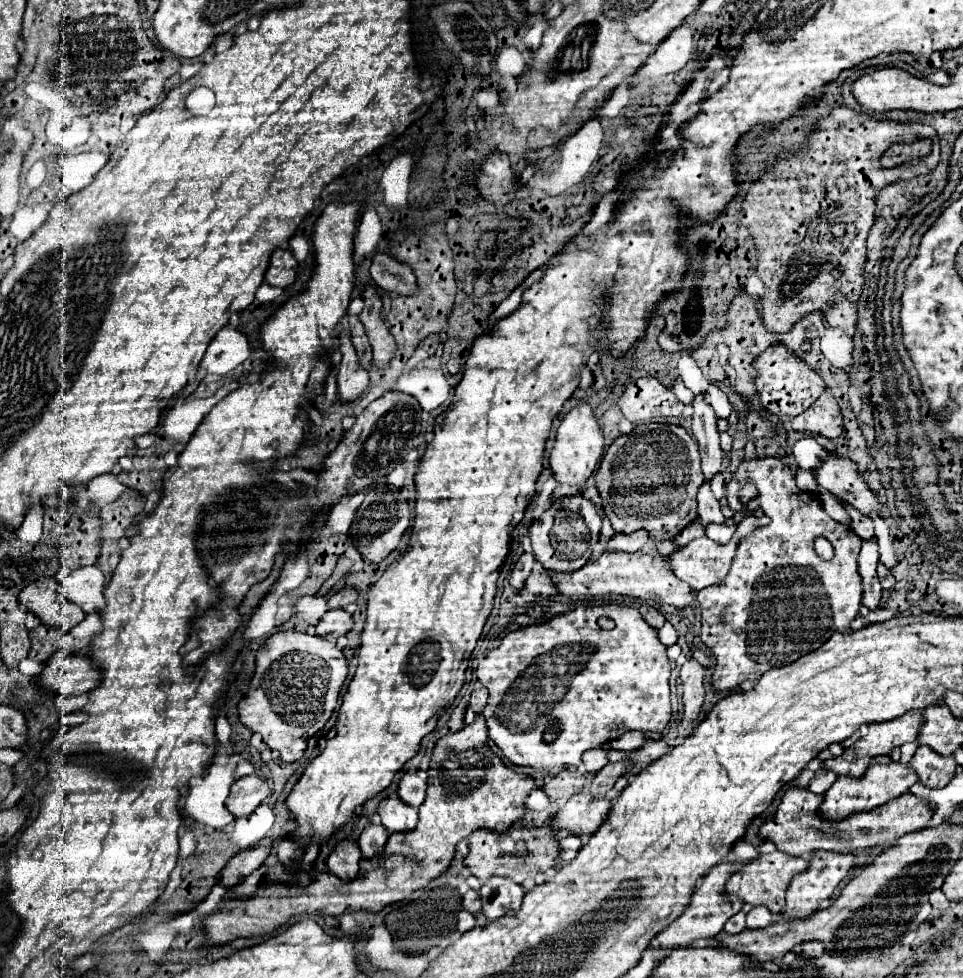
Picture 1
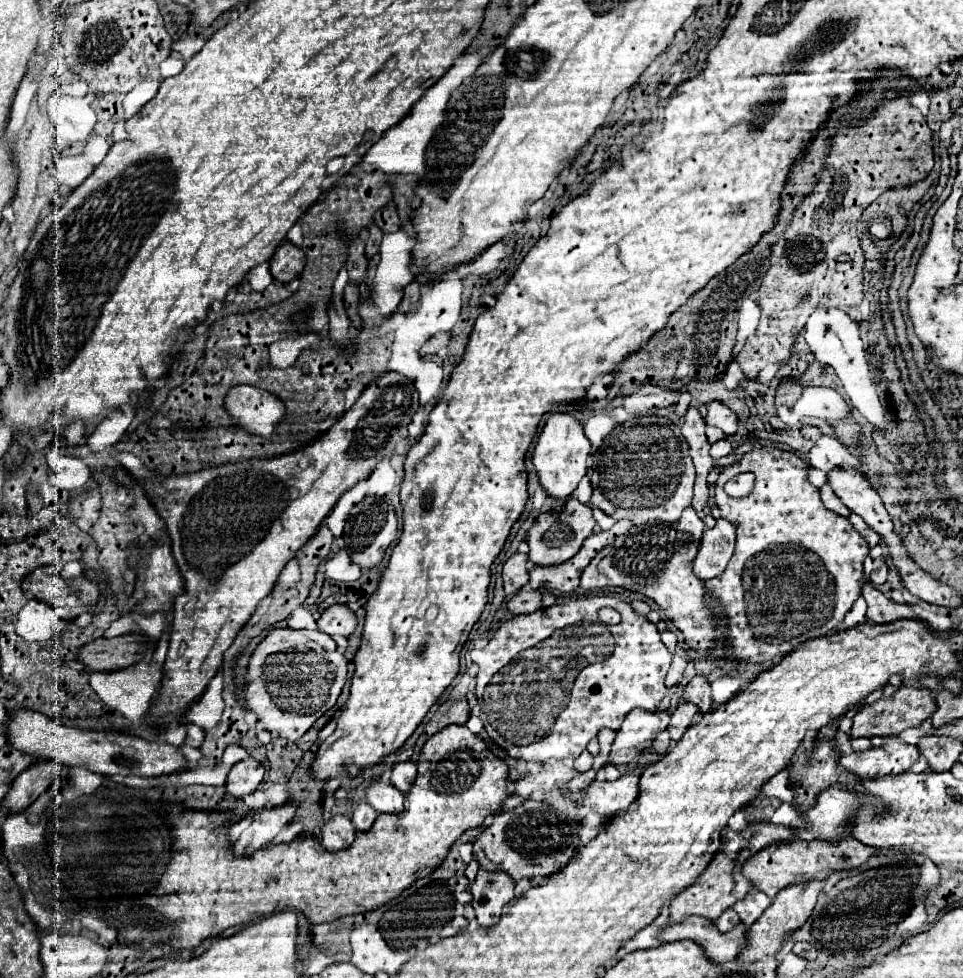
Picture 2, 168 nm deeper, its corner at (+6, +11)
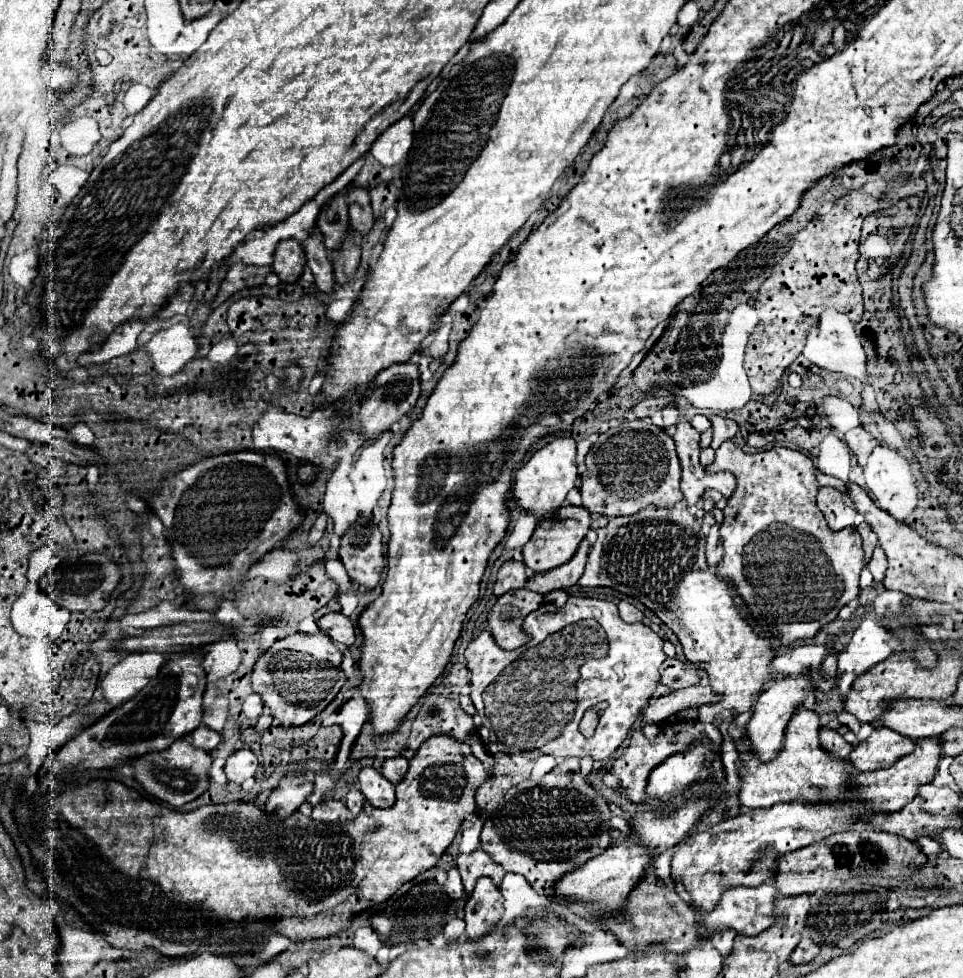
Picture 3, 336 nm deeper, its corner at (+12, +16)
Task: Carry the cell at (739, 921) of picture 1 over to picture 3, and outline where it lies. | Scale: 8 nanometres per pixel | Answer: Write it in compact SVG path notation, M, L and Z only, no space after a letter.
M723 932L719 936L713 936L711 942L713 942L715 950L719 950L719 954L723 958L727 958L733 952L733 938L735 938L735 932Z

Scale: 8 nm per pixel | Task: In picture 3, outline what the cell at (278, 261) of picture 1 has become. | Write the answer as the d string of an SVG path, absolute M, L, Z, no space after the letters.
M283 240L283 242L279 242L277 252L275 252L273 272L281 278L281 282L293 284L303 274L305 262L307 262L307 258L297 240Z

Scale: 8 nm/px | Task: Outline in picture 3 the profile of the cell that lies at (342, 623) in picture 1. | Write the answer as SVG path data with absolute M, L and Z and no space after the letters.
M331 612L325 614L319 622L321 632L325 632L333 642L351 646L355 642L355 628L351 624L351 620L347 616L343 616L341 612Z

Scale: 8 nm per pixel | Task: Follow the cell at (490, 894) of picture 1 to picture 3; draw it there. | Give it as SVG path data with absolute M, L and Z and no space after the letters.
M479 880L475 892L465 904L467 938L479 940L481 936L493 932L503 918L503 896L491 884L491 880Z

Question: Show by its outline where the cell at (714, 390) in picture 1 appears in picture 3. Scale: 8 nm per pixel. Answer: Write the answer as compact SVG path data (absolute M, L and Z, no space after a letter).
M713 416L711 418L711 424L713 424L713 442L711 442L711 448L719 448L725 440L731 440L739 426L733 422L733 420L727 420L727 418L721 418L721 416Z

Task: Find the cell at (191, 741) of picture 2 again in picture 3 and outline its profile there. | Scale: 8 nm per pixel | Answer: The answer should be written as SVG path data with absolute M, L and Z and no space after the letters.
M199 726L199 728L191 734L191 738L193 738L193 744L195 744L195 746L199 746L199 748L203 748L203 750L207 750L207 752L215 750L217 744L221 742L221 734L217 734L215 730L211 730L211 728L207 728L207 726Z

